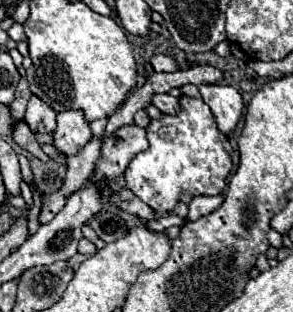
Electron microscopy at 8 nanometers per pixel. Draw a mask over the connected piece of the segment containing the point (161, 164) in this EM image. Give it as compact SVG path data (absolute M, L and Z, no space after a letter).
M181 96L181 112L177 116L163 116L159 122L153 120L147 128L147 136L149 136L151 146L147 152L137 154L131 160L131 164L125 172L125 182L127 182L127 188L135 196L139 196L145 204L149 204L155 212L167 214L167 212L173 212L177 202L189 204L191 198L195 198L195 196L215 196L215 194L223 192L227 176L233 168L231 144L225 134L217 132L213 114L209 112L209 106L203 100Z

